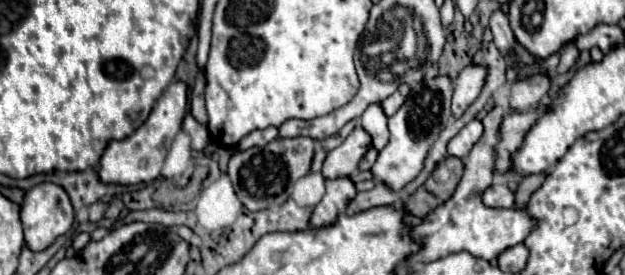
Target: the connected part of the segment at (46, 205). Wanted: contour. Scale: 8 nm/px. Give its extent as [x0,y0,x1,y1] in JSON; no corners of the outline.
[21,183,75,251]

